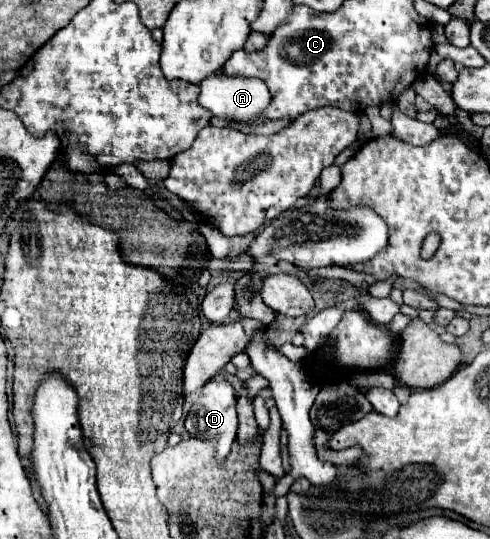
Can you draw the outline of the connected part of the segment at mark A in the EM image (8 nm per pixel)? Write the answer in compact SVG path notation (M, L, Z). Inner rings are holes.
M215 72L213 76L207 76L205 80L201 80L199 84L201 92L199 92L199 104L203 108L207 108L213 116L237 122L237 124L251 124L257 118L261 118L267 110L267 104L271 104L271 96L269 96L269 88L267 84L263 84L263 80L255 80L255 78L239 78L239 76L227 76L225 72Z

